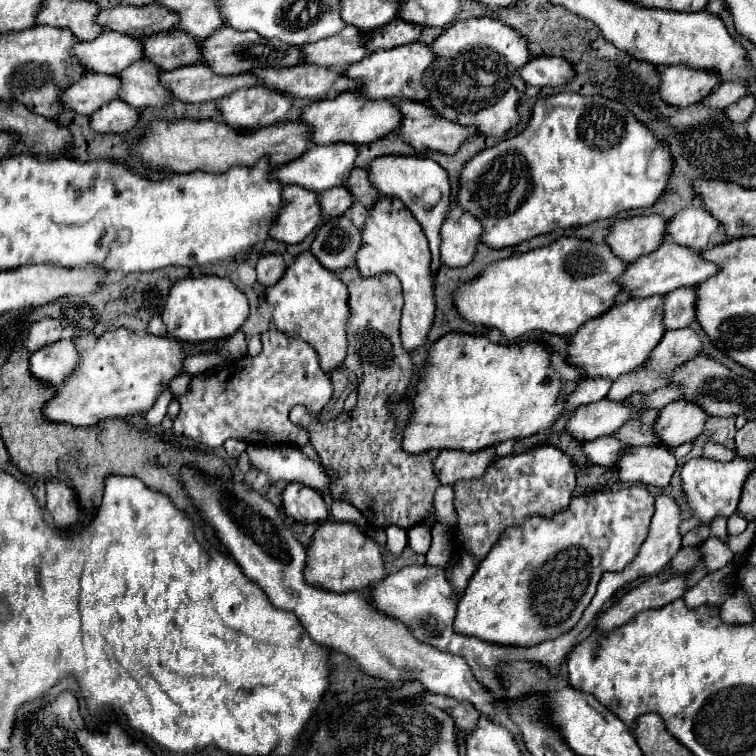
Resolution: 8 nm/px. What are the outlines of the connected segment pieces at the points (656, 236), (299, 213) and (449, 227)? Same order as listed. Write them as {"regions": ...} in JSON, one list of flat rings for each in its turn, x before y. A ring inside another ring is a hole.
{"regions":[[[641,216,641,218,627,218,627,220,617,220,609,232,607,232,607,244,615,252,615,256,623,262,635,262,639,256,653,252,665,238,665,226,667,220,663,216]],[[283,186,283,208,271,224,269,238,285,244,301,242,321,224,317,194,299,186]],[[465,212,459,220,447,218,441,226,441,262,451,268,461,268,471,262,475,256,477,244,481,242,481,232,483,226,481,222]]]}

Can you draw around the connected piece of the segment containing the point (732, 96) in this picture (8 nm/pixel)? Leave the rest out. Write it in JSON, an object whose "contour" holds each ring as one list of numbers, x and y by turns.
{"contour":[[725,82,719,88,715,88,715,92,711,92,707,102,709,102,709,108,725,110,729,104,733,104,735,100,739,100,745,94,747,94,747,88,743,88,741,82,735,82,735,84]]}

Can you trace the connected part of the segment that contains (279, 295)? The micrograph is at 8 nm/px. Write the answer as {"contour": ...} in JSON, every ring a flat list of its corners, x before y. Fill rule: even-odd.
{"contour":[[311,252,299,254,295,262,287,266,281,280,267,288,267,304,273,308,273,324,289,336,311,344,319,354,319,362,325,372,337,368,347,354,347,298,347,286,335,272,323,268]]}

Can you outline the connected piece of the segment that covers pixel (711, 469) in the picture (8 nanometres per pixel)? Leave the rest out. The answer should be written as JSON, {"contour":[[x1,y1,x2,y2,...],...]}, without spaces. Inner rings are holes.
{"contour":[[691,458,681,468,681,488,685,502,691,508,691,516,695,516,701,524,711,524,713,518,723,516,729,518,739,504,743,482,747,480,749,472,755,468,749,460,731,460,731,462,719,462,711,458]]}

